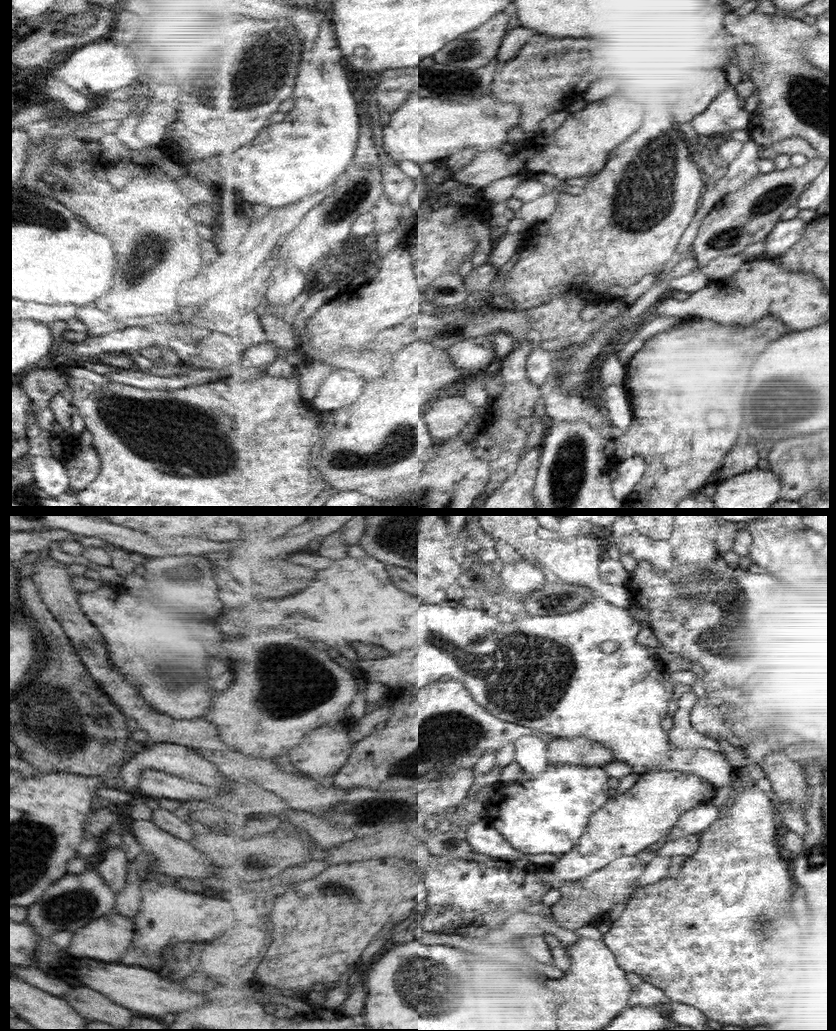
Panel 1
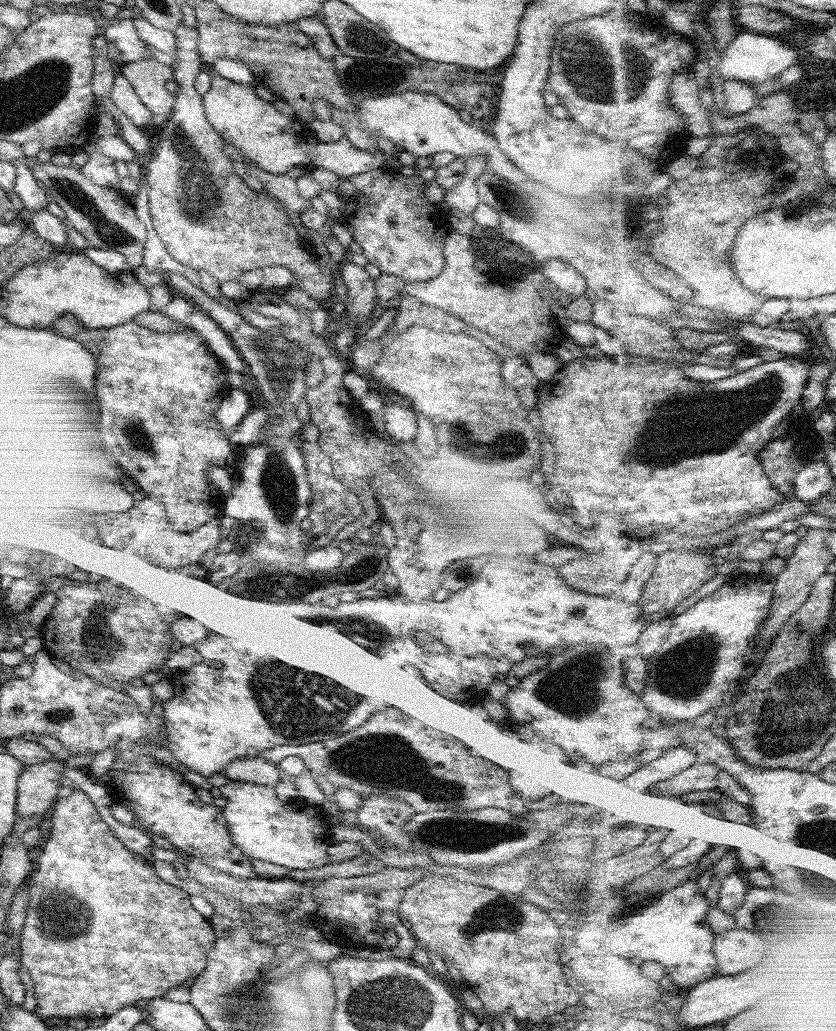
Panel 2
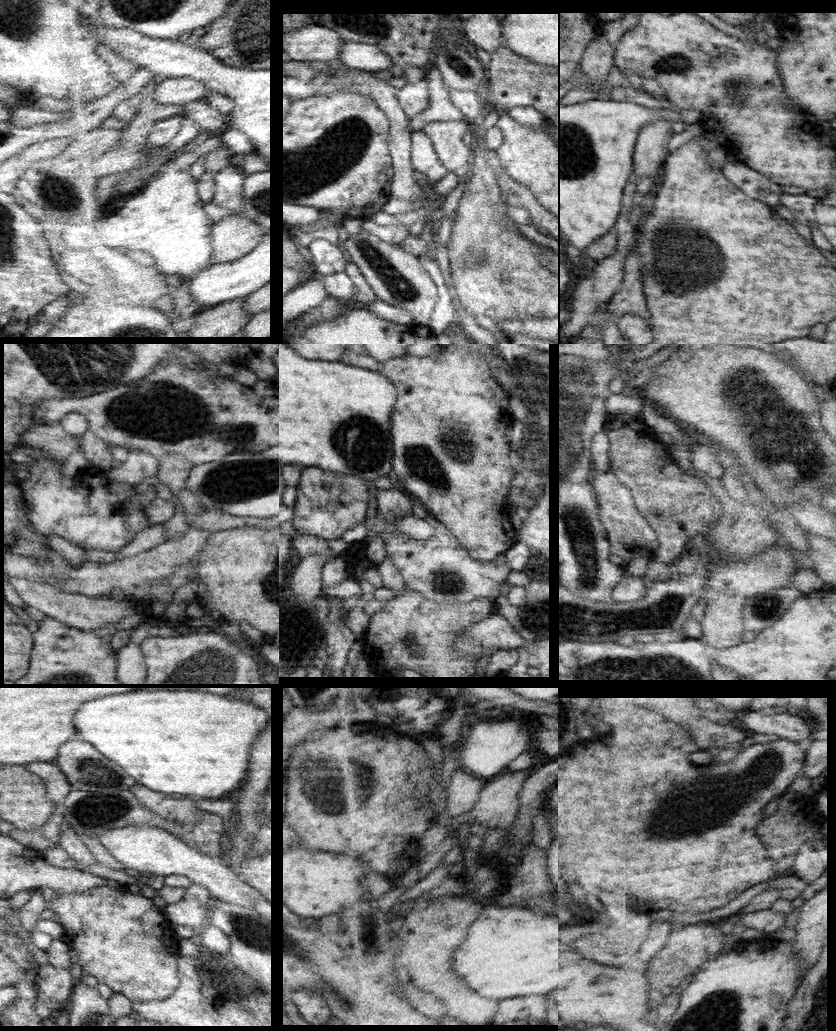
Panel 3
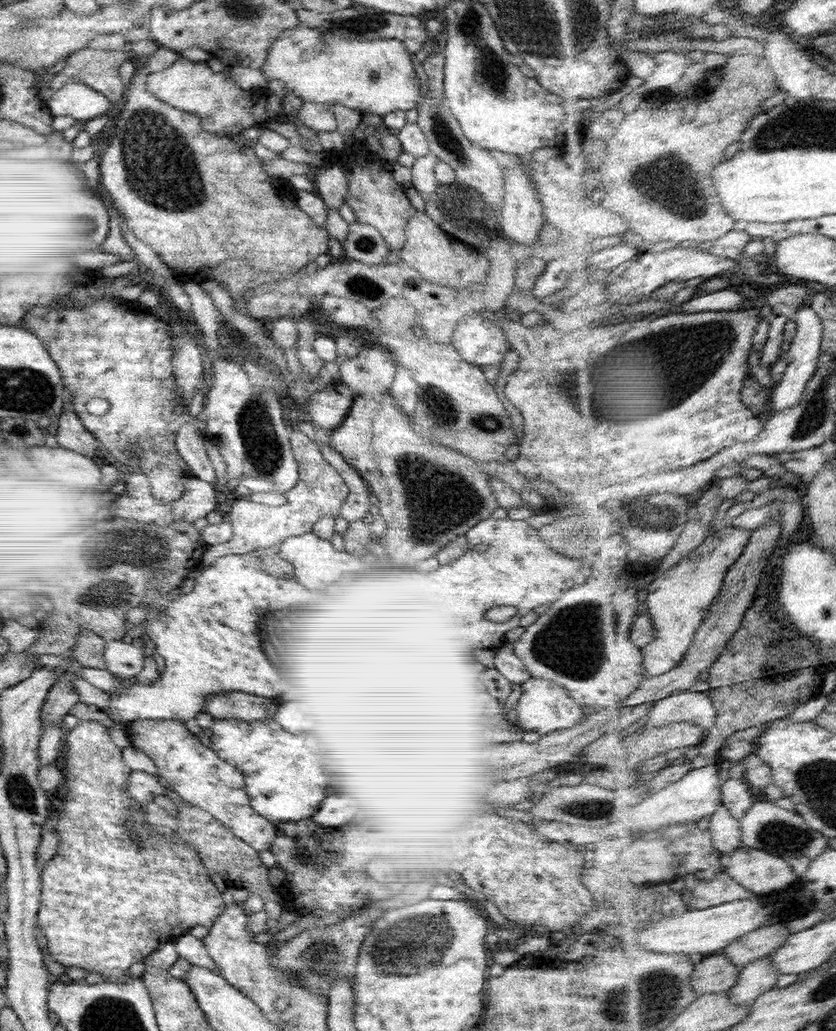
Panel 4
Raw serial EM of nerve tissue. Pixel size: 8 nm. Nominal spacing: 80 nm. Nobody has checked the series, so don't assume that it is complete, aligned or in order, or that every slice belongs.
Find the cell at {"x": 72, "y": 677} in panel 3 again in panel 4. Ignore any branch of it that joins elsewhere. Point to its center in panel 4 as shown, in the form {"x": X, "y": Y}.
{"x": 299, "y": 1015}

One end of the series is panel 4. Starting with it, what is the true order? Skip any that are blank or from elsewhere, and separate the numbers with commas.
4, 1, 2, 3

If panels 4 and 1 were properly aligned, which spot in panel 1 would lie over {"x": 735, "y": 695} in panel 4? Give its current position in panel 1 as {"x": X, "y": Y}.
{"x": 102, "y": 748}

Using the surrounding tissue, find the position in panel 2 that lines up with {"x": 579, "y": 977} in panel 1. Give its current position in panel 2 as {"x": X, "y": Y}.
{"x": 239, "y": 981}

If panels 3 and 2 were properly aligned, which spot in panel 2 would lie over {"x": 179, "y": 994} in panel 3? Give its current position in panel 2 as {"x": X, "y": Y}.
{"x": 448, "y": 274}

